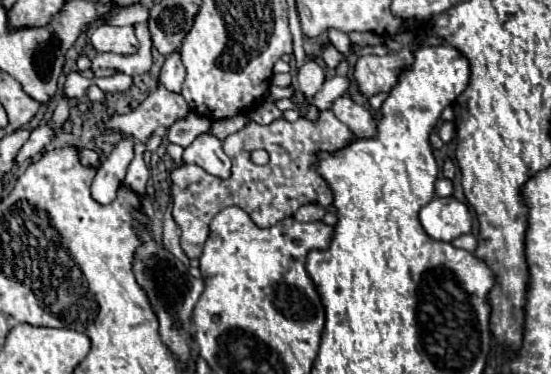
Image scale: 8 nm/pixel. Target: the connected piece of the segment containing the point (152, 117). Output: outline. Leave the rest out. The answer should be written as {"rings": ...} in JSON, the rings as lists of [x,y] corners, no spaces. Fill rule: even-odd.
{"rings":[[[158,83],[158,87],[128,115],[114,115],[108,121],[100,121],[100,129],[112,129],[122,131],[126,135],[136,137],[142,143],[148,143],[150,135],[158,127],[170,127],[178,119],[188,115],[188,103],[180,93],[168,93],[164,85]]]}

